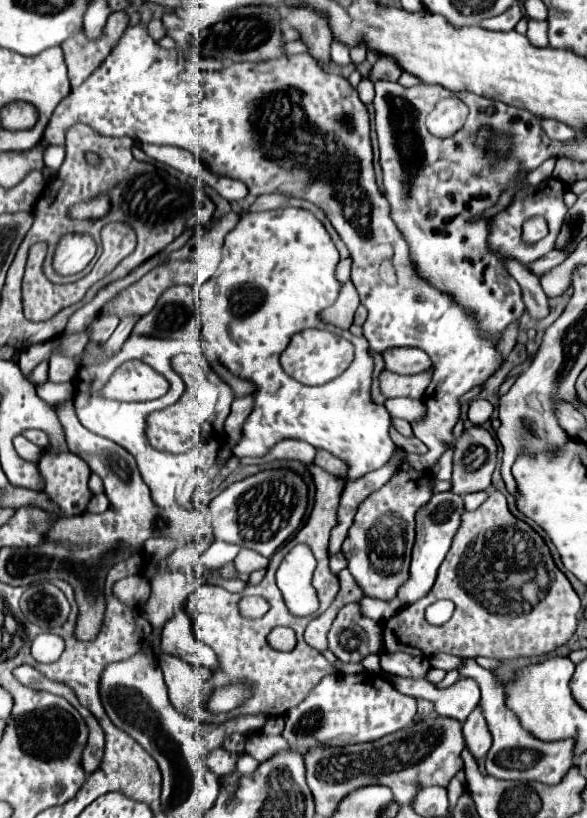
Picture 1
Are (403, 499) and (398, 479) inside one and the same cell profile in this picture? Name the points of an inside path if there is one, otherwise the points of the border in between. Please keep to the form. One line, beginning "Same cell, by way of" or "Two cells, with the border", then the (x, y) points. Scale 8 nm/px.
Same cell, by way of (401, 490)

